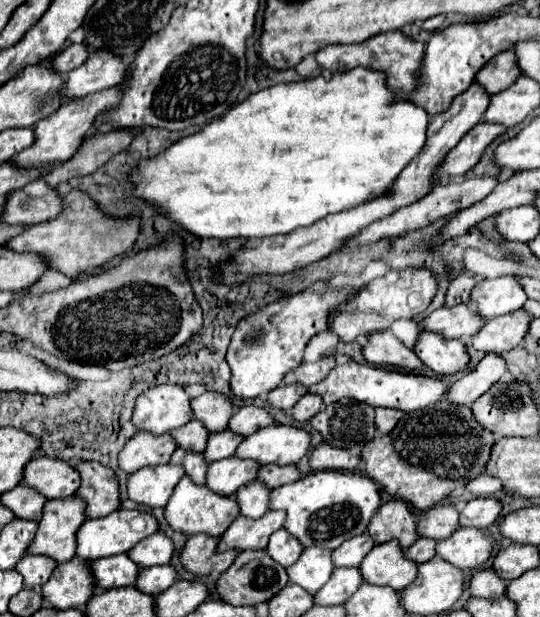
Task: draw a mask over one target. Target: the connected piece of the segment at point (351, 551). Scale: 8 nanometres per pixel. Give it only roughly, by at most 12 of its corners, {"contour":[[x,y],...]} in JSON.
{"contour":[[368,533],[334,549],[334,567],[358,567],[372,547]]}

